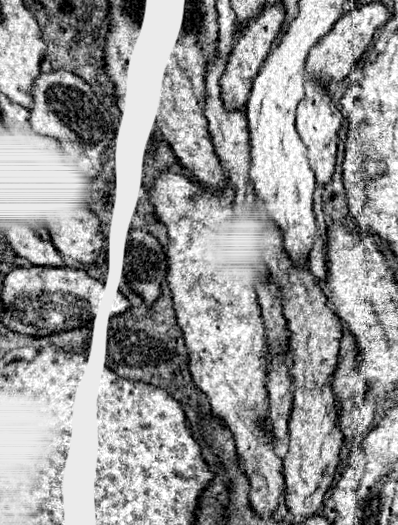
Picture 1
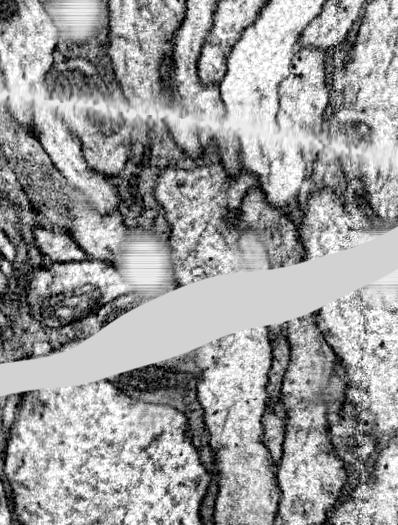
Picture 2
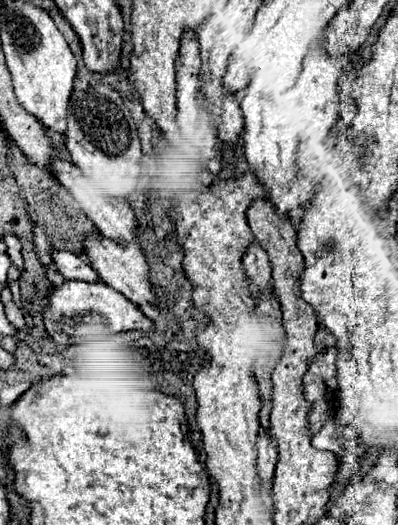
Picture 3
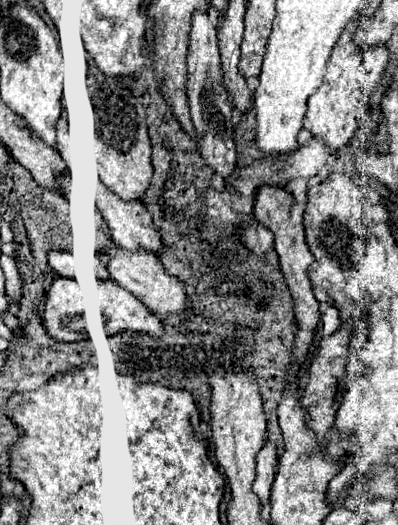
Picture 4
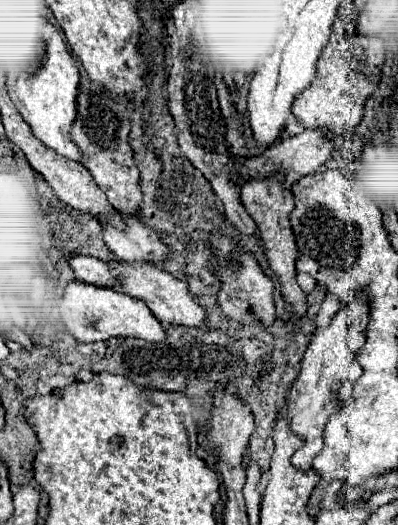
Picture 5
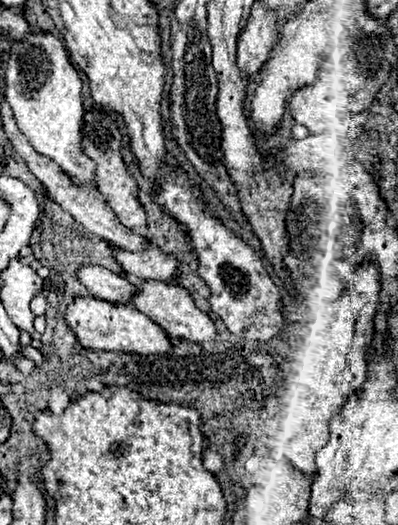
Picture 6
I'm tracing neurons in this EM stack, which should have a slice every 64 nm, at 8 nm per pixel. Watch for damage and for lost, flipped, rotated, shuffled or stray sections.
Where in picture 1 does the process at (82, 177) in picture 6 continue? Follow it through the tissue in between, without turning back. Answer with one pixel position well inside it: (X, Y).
(10, 36)

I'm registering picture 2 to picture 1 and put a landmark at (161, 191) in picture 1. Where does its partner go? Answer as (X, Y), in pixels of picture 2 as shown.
(152, 178)

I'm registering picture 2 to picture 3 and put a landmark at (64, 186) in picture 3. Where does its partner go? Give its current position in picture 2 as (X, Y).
(62, 171)

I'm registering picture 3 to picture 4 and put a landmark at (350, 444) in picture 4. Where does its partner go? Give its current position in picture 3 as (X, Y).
(345, 451)

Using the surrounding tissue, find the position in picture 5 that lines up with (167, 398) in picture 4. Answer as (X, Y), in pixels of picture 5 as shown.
(157, 399)

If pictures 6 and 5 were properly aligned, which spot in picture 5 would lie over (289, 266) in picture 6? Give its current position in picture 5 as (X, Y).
(290, 258)

